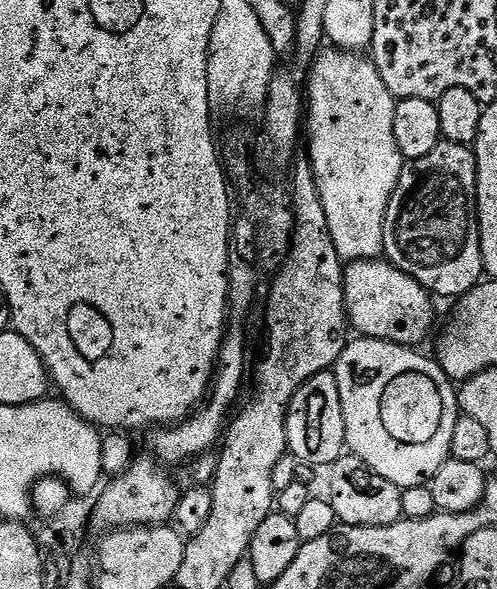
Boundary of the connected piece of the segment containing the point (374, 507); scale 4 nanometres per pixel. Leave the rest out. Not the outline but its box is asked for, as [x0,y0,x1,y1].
[329,454,403,527]

